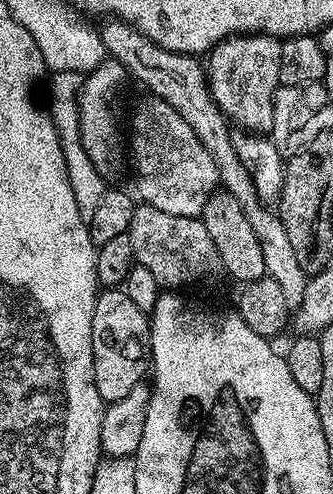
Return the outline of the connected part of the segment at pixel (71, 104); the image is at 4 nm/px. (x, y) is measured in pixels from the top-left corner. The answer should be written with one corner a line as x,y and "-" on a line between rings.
50,72
48,81
50,85
46,88
46,100
48,111
52,122
56,126
56,134
60,138
60,150
64,150
64,166
68,166
68,182
72,182
72,194
76,198
76,206
80,210
83,218
89,218
96,211
96,206
100,206
100,198
104,198
108,187
108,181
105,180
103,173
88,158
88,150
84,150
84,142
80,134
80,110
78,109
78,93
82,91
82,82
84,76
80,72

